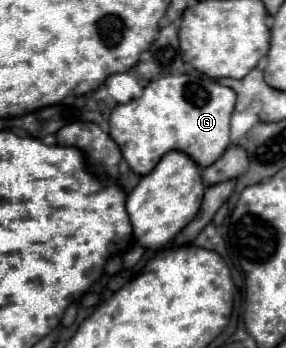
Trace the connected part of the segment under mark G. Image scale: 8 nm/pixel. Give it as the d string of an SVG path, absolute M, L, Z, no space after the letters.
M160 75L152 79L142 97L116 105L110 115L110 137L118 143L126 163L138 175L148 175L168 151L188 153L200 167L208 167L230 145L230 117L236 93L202 75Z

